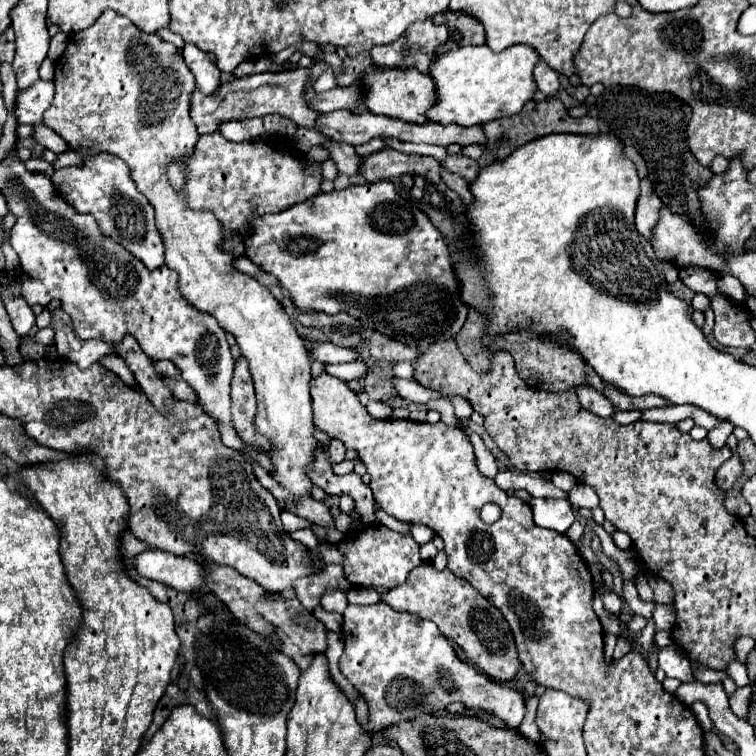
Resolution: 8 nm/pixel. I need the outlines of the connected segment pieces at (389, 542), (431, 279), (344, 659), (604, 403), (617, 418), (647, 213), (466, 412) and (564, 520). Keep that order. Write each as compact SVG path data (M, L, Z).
M378 524L378 526L364 526L362 532L358 532L356 536L348 534L346 540L340 546L340 552L346 556L344 572L346 572L348 580L352 582L352 586L354 588L378 588L378 590L390 590L390 588L396 588L398 584L402 584L406 580L408 572L422 564L418 550L420 550L420 546L410 534L406 534L406 536L398 534L398 532L394 532L394 530L390 530L390 528L382 526L382 524Z
M376 182L376 184L352 184L344 190L334 190L334 192L322 192L320 196L312 196L300 204L294 204L292 208L278 212L276 216L264 216L264 220L256 222L256 228L252 228L250 236L246 238L246 254L248 258L258 264L264 272L274 274L280 282L280 286L284 286L284 290L288 290L292 302L304 310L320 310L326 314L338 314L338 312L348 312L350 316L370 324L374 330L404 342L408 346L414 346L418 350L426 350L432 344L440 342L440 340L450 340L454 338L468 316L468 304L462 300L460 294L460 280L456 278L454 272L454 262L450 256L450 250L444 242L444 236L440 234L440 230L436 230L436 226L428 220L428 216L424 216L424 212L420 212L416 206L408 204L404 198L398 196L398 192L394 190L392 182Z
M368 604L368 606L348 606L344 612L344 654L340 656L340 672L352 682L352 686L362 694L368 704L368 732L378 734L388 724L396 724L400 720L412 720L420 716L420 712L436 712L444 710L452 702L462 702L468 708L482 708L498 718L502 718L510 728L518 728L526 706L524 696L512 688L504 688L488 680L468 662L460 660L450 642L440 634L438 626L430 620L424 620L416 614L392 610L388 604Z
M584 384L584 386L578 388L576 394L578 394L578 400L580 400L582 408L588 410L588 412L592 412L592 414L596 414L596 416L608 418L614 412L612 402L604 394L600 394L594 386L586 386Z
M616 410L616 412L612 414L612 420L614 420L614 422L620 422L620 424L630 424L630 422L640 420L640 412L632 412L632 410L622 412L622 410Z
M644 178L640 186L642 186L642 192L636 206L636 228L640 234L644 234L650 240L650 232L658 220L658 210L662 206L662 200L654 194L654 186L650 178Z
M450 396L448 402L454 406L458 420L468 420L472 416L472 412L474 412L472 404L466 398L462 398L462 396Z
M534 498L530 502L534 512L534 522L542 528L556 530L564 534L570 524L576 520L572 512L572 504L568 500L556 500L556 498Z

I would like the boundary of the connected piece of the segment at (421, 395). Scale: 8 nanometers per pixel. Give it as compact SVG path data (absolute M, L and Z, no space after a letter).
M396 378L394 384L396 384L396 388L398 388L398 394L404 396L406 400L410 400L410 402L426 404L428 400L440 400L440 398L446 398L442 392L432 390L432 388L426 388L426 386L422 386L422 384L418 384L418 382L408 382L408 380Z

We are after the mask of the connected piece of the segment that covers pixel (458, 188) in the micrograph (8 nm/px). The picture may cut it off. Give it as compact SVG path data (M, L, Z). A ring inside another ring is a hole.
M442 170L442 178L446 180L446 184L448 184L454 192L460 194L460 198L464 200L464 204L472 204L472 202L474 202L474 196L472 196L472 192L470 192L470 188L468 188L468 182L466 182L464 178L460 178L460 176L456 176L456 174L448 172L448 170Z

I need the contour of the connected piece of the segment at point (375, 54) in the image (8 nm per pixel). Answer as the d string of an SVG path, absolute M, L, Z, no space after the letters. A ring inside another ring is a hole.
M426 18L410 24L400 40L372 48L370 56L376 68L418 68L422 74L428 74L438 58L436 50L446 40L446 26L438 26L432 18Z

